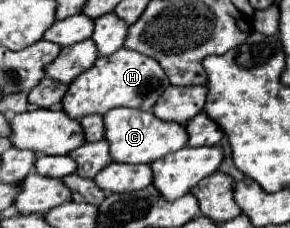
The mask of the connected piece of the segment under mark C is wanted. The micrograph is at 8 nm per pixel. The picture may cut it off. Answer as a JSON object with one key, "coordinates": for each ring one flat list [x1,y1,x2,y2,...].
{"coordinates":[[110,110,110,114,104,114,104,126,106,126,106,140,110,142,110,154,114,162,126,162,126,164,150,164,174,150,180,150,188,142,186,126,178,122,166,122,154,116,152,112,144,110]]}

